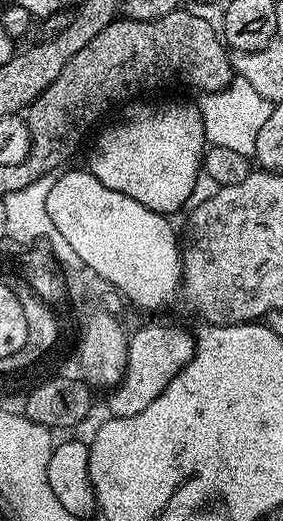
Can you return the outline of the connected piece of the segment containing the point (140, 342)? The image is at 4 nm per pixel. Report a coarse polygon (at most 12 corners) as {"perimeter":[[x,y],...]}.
{"perimeter":[[141,326],[109,395],[114,418],[135,416],[191,359],[192,333]]}

